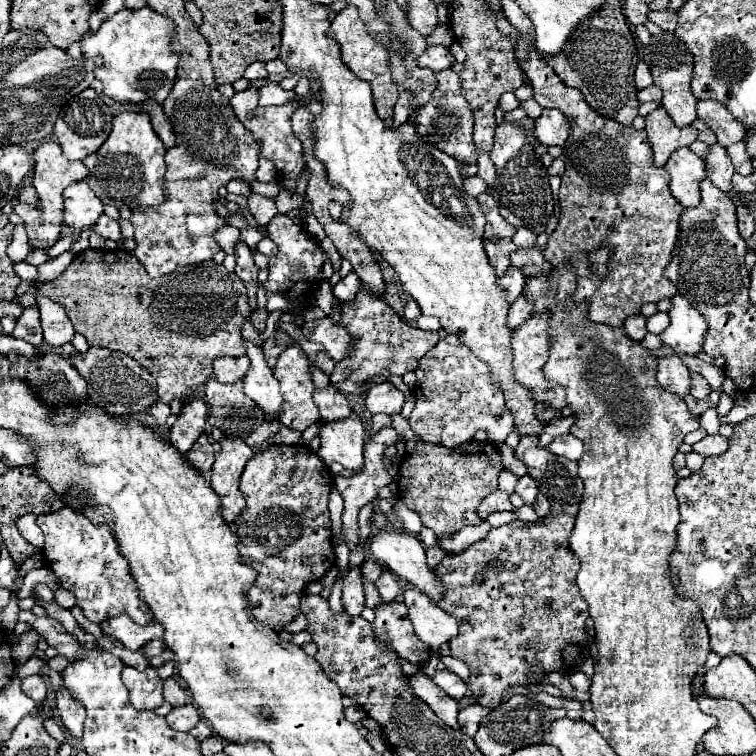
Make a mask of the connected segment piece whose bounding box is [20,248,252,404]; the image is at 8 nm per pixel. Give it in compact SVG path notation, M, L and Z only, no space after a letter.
M90 248L76 254L72 264L56 280L42 284L34 282L30 290L20 296L20 306L34 306L36 294L48 296L50 300L62 304L74 324L74 330L82 334L90 346L124 352L138 360L146 370L150 370L158 384L158 396L166 404L170 404L172 400L184 400L186 396L190 396L190 388L196 390L198 386L206 384L208 378L214 378L212 362L216 358L246 354L242 326L250 320L252 314L246 298L246 288L234 272L228 272L222 264L216 264L214 260L184 266L168 276L154 280L148 276L148 272L144 272L144 266L136 260L134 254L124 250Z

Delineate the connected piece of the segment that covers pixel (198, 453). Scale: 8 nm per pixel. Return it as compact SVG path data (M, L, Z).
M202 434L202 436L194 442L194 446L186 452L186 458L190 460L190 464L192 464L196 470L200 470L200 472L210 472L210 468L212 468L212 464L214 464L214 448L212 448L212 444L210 444L210 440L208 440L206 434Z

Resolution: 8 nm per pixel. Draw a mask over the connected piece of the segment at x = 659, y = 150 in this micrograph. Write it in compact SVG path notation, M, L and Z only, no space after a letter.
M658 108L646 116L646 134L654 150L656 166L664 166L672 152L676 152L682 146L690 146L698 138L696 128L692 126L678 128L664 108Z

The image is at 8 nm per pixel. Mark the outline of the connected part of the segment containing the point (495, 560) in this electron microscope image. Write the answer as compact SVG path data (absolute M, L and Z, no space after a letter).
M522 436L520 444L514 450L514 456L522 460L528 468L528 474L540 486L540 492L554 492L556 504L550 504L550 514L538 522L512 522L502 528L488 532L484 540L474 542L468 550L460 554L446 554L446 558L436 566L434 574L444 586L444 594L438 602L448 614L456 616L460 632L450 640L450 656L468 664L470 680L468 688L472 698L488 708L500 704L500 696L512 686L530 686L530 674L550 674L578 668L582 664L582 654L590 648L590 636L586 630L588 604L584 604L578 586L578 558L570 548L570 534L574 528L578 504L582 502L582 480L578 476L578 464L554 456L540 448L536 436Z

